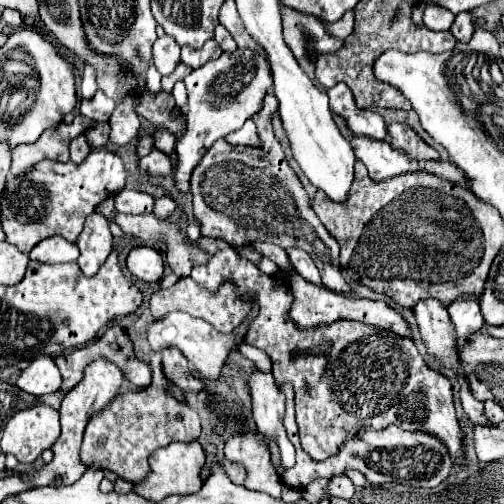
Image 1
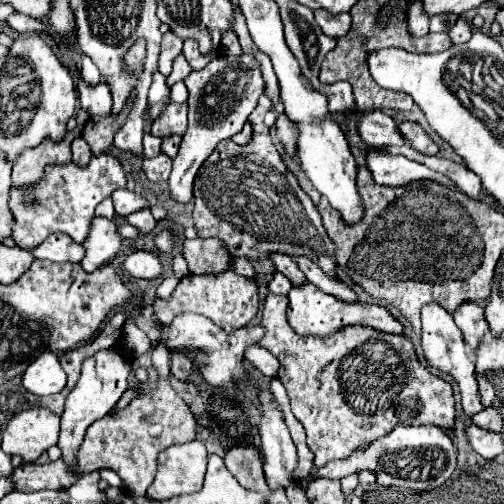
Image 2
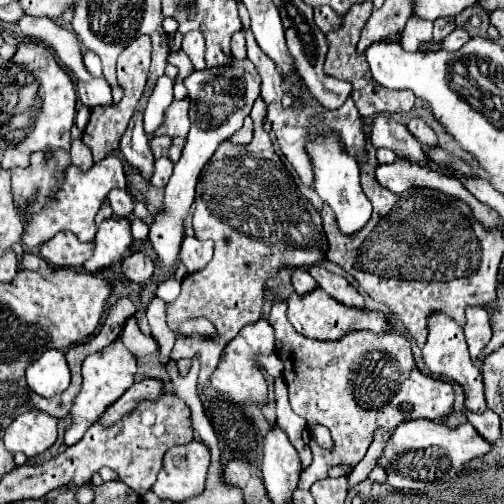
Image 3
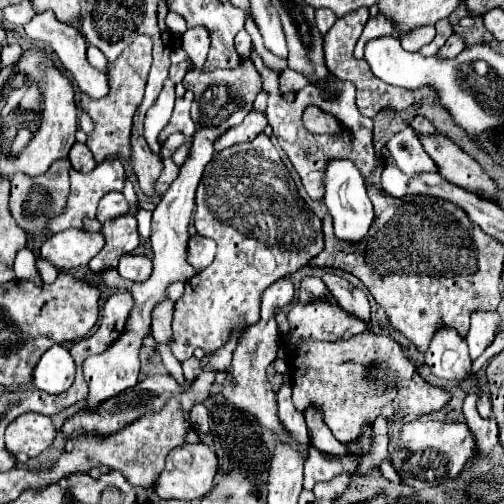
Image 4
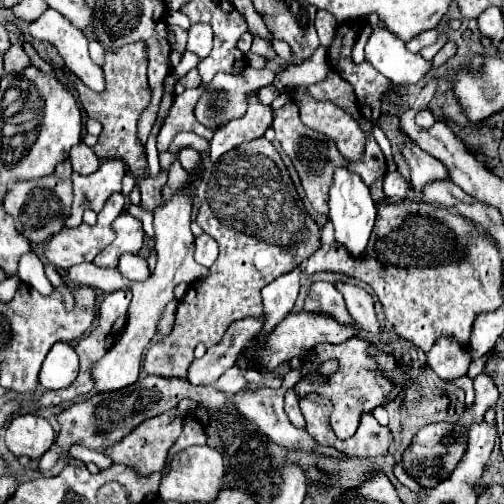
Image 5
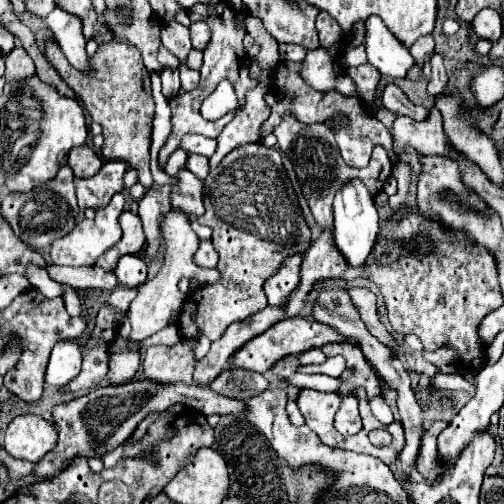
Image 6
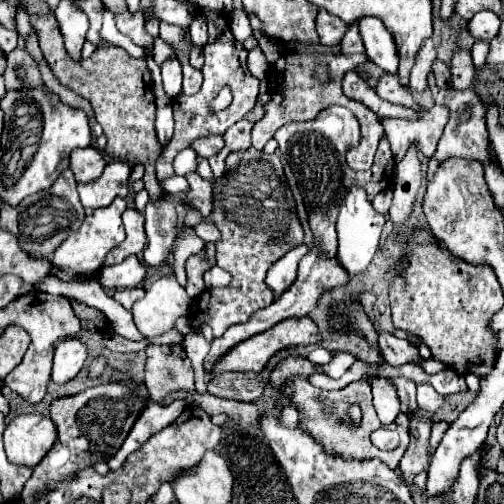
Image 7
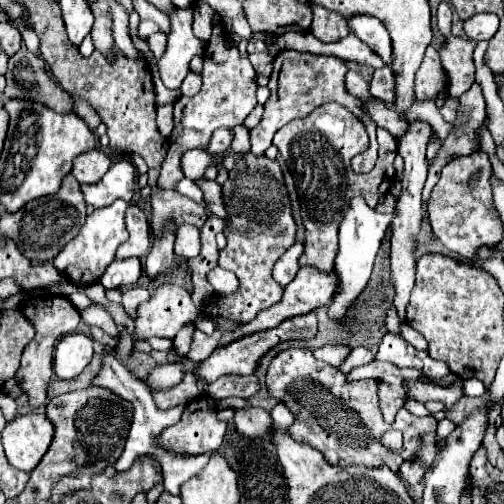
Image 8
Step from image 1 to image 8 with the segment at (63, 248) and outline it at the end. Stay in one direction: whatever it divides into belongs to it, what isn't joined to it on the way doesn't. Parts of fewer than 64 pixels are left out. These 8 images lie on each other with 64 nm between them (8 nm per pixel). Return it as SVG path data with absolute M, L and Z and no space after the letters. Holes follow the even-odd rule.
M116 200L114 204L110 204L106 208L94 210L86 218L86 224L80 228L78 236L74 240L70 240L64 246L64 250L54 258L56 270L78 286L90 286L90 284L98 282L98 278L104 274L108 264L116 258L116 248L128 240L128 230L124 224L126 208L128 208L128 204L124 200Z

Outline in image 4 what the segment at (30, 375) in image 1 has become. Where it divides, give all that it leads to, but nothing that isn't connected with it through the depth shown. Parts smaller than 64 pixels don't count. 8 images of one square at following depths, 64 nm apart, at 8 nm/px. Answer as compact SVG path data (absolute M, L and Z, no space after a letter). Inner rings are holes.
M54 344L34 368L34 386L48 394L64 392L76 376L76 362L66 346Z

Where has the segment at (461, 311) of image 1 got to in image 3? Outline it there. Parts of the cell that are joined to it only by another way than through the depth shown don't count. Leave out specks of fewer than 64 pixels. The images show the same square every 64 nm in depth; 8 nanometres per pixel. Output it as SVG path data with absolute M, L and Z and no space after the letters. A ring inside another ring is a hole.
M468 308L466 320L468 322L464 326L464 334L466 334L469 353L473 359L477 359L492 338L490 312L486 308Z

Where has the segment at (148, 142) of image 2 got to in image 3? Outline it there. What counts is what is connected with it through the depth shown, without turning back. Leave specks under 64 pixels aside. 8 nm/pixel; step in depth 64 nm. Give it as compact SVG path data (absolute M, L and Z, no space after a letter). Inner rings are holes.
M162 136L162 138L150 140L150 148L152 148L154 156L166 156L170 146L172 146L172 138L170 136Z

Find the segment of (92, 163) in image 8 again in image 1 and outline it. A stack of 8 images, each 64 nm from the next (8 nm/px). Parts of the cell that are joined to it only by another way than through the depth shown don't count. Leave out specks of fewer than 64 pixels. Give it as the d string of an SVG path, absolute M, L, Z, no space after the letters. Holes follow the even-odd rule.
M80 134L78 138L74 138L74 140L70 142L70 160L72 160L72 162L76 162L76 164L84 162L86 156L88 156L88 152L90 152L90 146L88 146L84 134Z

